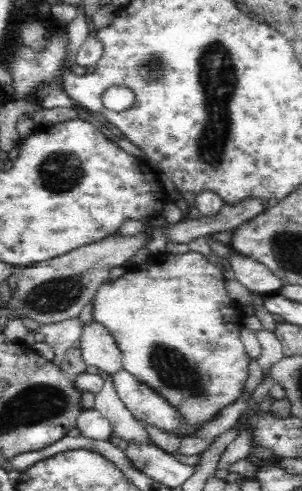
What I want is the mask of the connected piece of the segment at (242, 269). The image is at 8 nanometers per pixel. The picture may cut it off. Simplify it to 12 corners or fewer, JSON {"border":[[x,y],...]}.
{"border":[[232,250],[230,267],[252,293],[278,295],[285,284],[263,263]]}

